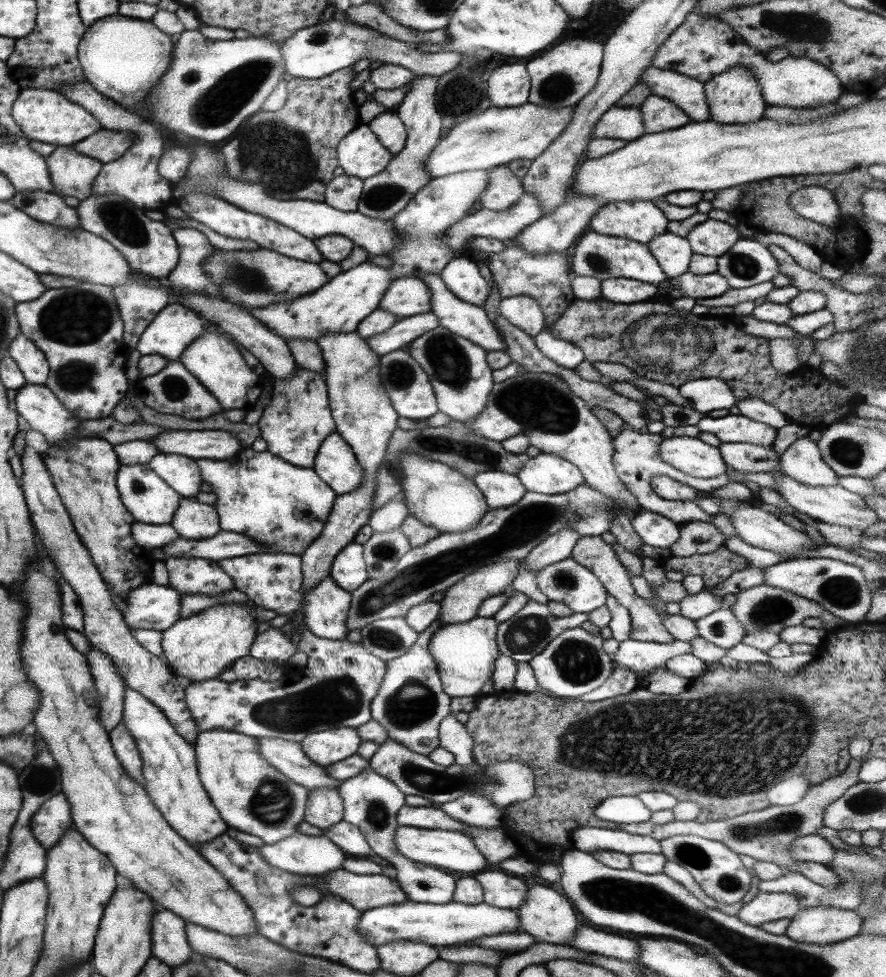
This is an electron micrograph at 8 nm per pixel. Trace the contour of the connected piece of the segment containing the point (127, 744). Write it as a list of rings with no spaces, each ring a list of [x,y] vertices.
[[[124,723],[116,725],[109,734],[109,740],[113,745],[116,757],[120,759],[122,767],[128,775],[141,785],[145,784],[143,774],[143,762],[140,757],[136,742]]]

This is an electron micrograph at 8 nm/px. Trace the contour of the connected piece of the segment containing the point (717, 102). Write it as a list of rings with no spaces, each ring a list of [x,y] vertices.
[[[732,66],[724,70],[722,74],[712,76],[708,82],[704,83],[706,90],[706,100],[710,108],[710,118],[720,124],[748,124],[764,119],[764,112],[767,103],[762,96],[762,88],[756,80],[756,76],[742,66]]]

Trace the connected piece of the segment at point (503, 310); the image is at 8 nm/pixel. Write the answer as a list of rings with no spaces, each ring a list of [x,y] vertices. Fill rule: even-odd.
[[[511,296],[501,300],[499,311],[510,324],[517,326],[527,336],[536,337],[544,328],[541,306],[530,296]]]

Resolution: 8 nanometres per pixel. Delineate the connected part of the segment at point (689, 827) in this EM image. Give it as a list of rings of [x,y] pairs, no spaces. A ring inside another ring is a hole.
[[[867,755],[860,759],[851,758],[850,763],[848,763],[846,770],[842,774],[824,780],[824,782],[812,784],[810,789],[806,791],[804,798],[792,806],[776,806],[771,804],[765,809],[720,821],[696,823],[695,821],[681,822],[680,820],[674,820],[664,825],[652,824],[649,821],[641,824],[619,824],[618,829],[630,834],[651,836],[654,840],[659,841],[676,835],[692,834],[721,842],[736,854],[746,854],[746,856],[752,856],[757,861],[777,864],[784,868],[785,871],[800,870],[801,861],[796,860],[790,854],[790,843],[796,841],[797,838],[814,834],[823,827],[826,807],[840,798],[848,790],[849,786],[854,786],[854,784],[859,782],[861,765],[868,758]]]

